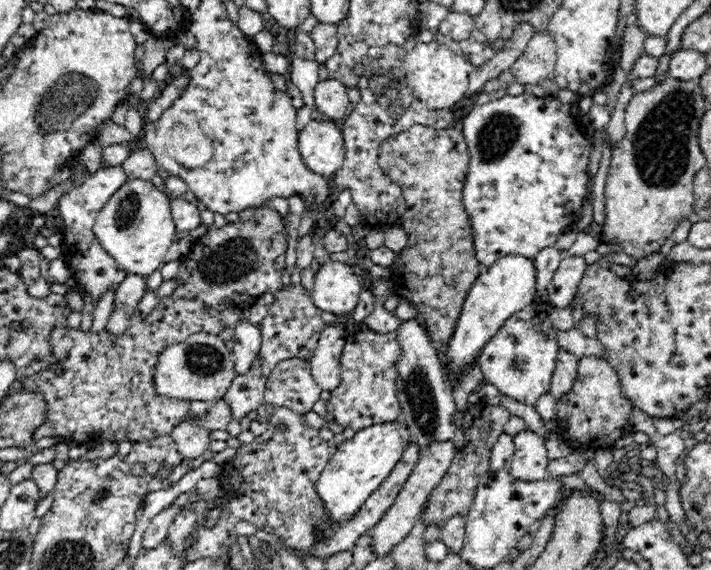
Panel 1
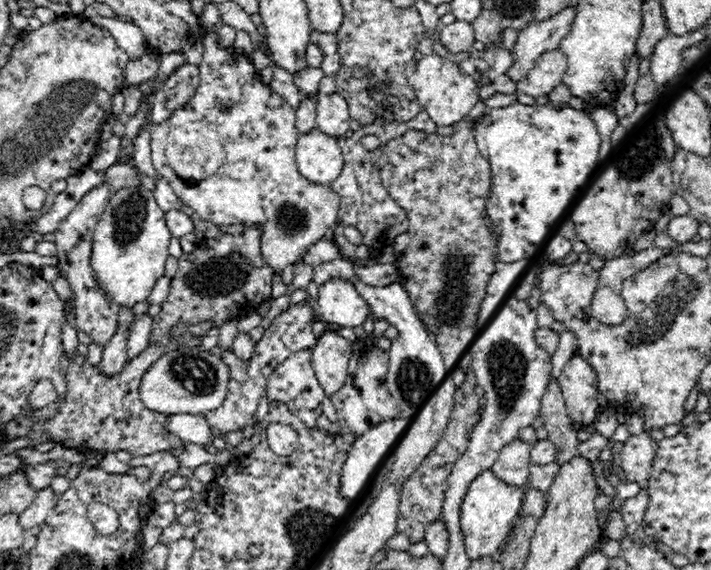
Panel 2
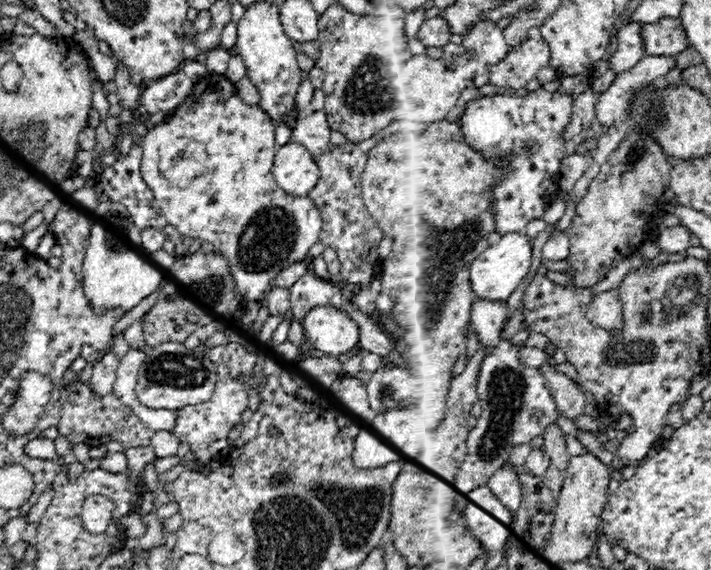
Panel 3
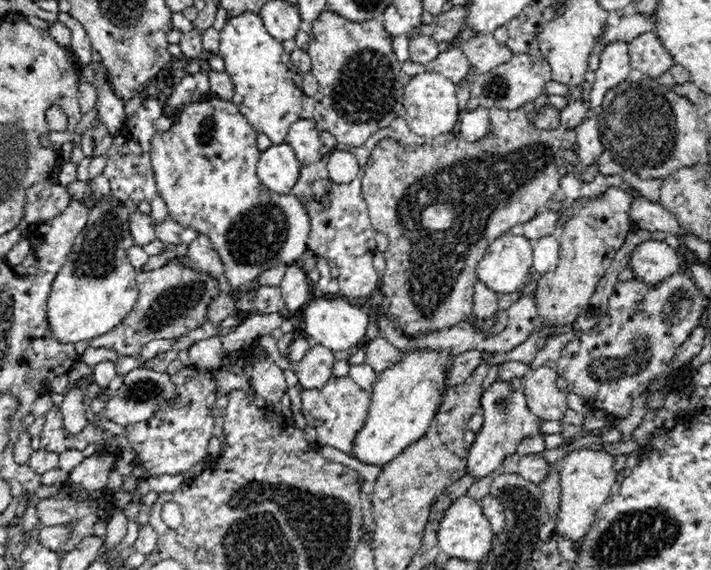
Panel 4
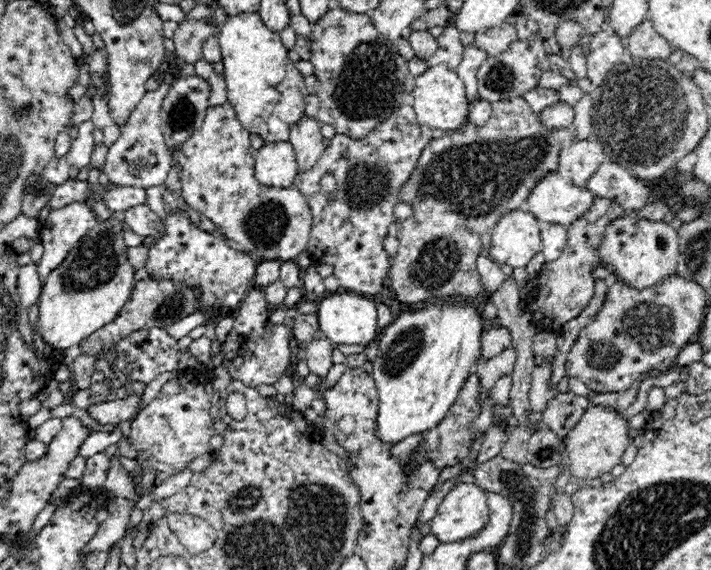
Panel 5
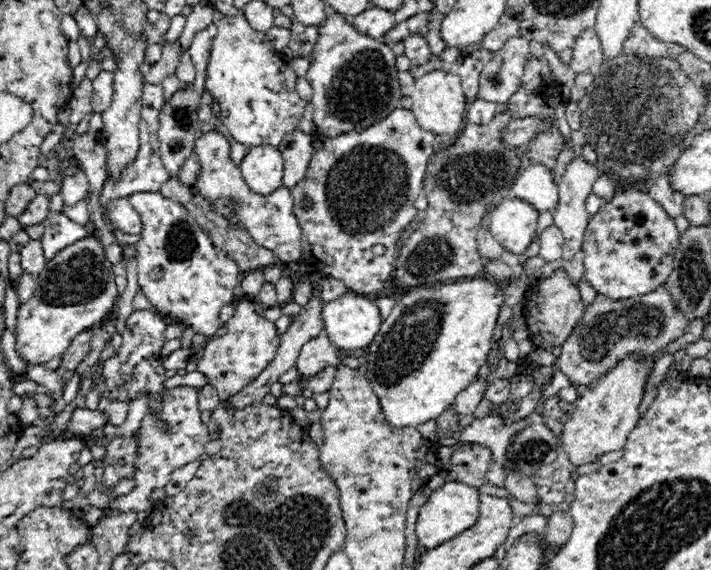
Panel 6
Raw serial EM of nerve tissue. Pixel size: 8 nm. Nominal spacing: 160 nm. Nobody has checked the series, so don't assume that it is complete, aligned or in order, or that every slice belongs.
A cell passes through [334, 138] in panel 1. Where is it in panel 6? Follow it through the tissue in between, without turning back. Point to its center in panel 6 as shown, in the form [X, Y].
[263, 167]

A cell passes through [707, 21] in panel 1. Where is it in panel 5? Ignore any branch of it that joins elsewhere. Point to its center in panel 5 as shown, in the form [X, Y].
[645, 43]

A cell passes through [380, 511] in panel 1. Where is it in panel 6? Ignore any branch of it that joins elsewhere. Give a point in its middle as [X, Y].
[267, 517]

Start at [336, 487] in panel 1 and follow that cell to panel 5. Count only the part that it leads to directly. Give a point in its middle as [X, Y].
[425, 356]

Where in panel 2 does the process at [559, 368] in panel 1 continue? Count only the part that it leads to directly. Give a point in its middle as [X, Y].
[561, 430]

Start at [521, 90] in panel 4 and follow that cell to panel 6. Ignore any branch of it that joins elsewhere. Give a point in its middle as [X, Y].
[500, 80]

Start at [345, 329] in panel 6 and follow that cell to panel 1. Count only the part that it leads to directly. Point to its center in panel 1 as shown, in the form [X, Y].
[338, 286]

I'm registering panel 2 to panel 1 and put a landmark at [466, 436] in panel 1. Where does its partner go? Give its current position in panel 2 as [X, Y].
[456, 428]

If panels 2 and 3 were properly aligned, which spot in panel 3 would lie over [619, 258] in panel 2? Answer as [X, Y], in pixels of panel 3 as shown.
[627, 266]

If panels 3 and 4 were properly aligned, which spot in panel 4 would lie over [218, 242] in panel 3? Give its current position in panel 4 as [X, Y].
[216, 234]

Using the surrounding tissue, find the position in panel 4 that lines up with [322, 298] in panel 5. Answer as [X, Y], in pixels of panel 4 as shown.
[312, 308]

